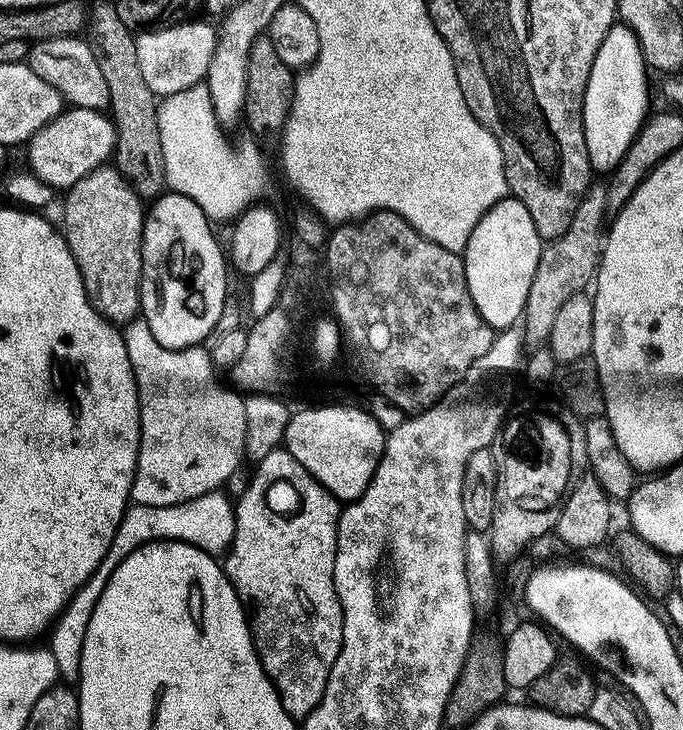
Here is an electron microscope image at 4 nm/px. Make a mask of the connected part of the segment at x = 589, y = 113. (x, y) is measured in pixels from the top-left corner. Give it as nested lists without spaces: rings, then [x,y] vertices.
[[[626,26],[612,28],[610,34],[606,34],[606,42],[602,42],[602,50],[594,62],[584,103],[586,150],[597,173],[615,173],[648,123],[648,107],[652,104],[652,96],[648,93],[648,76],[650,69],[644,61],[636,35]]]

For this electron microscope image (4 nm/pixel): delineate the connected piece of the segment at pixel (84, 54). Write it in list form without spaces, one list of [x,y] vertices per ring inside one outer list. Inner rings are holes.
[[[71,36],[33,43],[27,63],[34,70],[34,74],[38,74],[42,82],[50,82],[50,86],[54,86],[71,107],[95,112],[104,112],[109,107],[110,87],[99,70],[98,60],[87,39]]]

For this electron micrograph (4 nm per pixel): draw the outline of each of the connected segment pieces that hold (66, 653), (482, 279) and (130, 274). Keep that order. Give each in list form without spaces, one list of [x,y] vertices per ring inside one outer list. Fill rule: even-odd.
[[[223,491],[211,492],[197,500],[191,500],[178,506],[155,508],[141,504],[129,507],[124,515],[124,520],[118,526],[114,535],[113,545],[101,565],[98,566],[92,578],[69,602],[67,608],[60,614],[50,632],[50,651],[54,654],[54,662],[58,662],[60,680],[68,686],[80,683],[82,666],[82,650],[86,646],[86,630],[90,630],[90,618],[94,618],[94,610],[102,598],[108,585],[108,579],[116,573],[118,566],[130,554],[143,548],[145,544],[157,542],[179,542],[193,544],[209,556],[223,557],[232,547],[236,537],[236,509],[233,501]]]
[[[515,198],[496,204],[478,222],[474,234],[468,239],[467,250],[462,253],[464,283],[480,317],[493,332],[507,332],[521,323],[524,307],[530,298],[530,286],[534,286],[534,274],[538,274],[538,262],[545,247],[538,226],[534,226],[534,218],[530,218],[530,210]]]
[[[115,166],[94,170],[82,182],[67,189],[62,235],[78,262],[88,297],[104,319],[128,326],[141,315],[142,246],[146,204],[133,184]]]

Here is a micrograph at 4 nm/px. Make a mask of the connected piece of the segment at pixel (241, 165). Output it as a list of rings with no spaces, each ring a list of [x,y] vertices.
[[[208,87],[191,88],[182,94],[167,97],[159,105],[162,152],[166,162],[167,187],[173,192],[188,196],[207,214],[213,222],[219,220],[235,221],[249,208],[259,205],[268,192],[268,164],[256,144],[244,144],[241,148],[232,148],[227,140],[225,129],[220,127],[216,117],[212,94]]]

